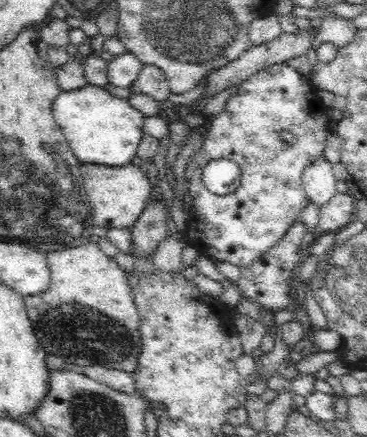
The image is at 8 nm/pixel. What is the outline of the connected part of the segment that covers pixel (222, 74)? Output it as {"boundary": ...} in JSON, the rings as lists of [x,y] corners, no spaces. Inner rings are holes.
{"boundary":[[[302,30],[303,32],[299,32],[297,35],[293,34],[285,34],[282,33],[279,38],[273,40],[272,42],[260,44],[260,45],[252,45],[247,48],[237,60],[232,60],[225,64],[225,66],[221,66],[221,68],[217,68],[210,72],[203,83],[205,83],[205,90],[203,90],[203,96],[201,98],[197,98],[197,100],[193,100],[191,104],[189,104],[189,115],[197,114],[203,115],[204,103],[206,100],[211,97],[219,94],[222,90],[228,89],[232,86],[239,86],[244,80],[247,80],[250,76],[257,74],[257,72],[261,71],[272,64],[279,64],[286,62],[291,58],[295,58],[295,56],[305,55],[306,50],[310,48],[314,38],[311,36],[309,32],[306,30]]]}

